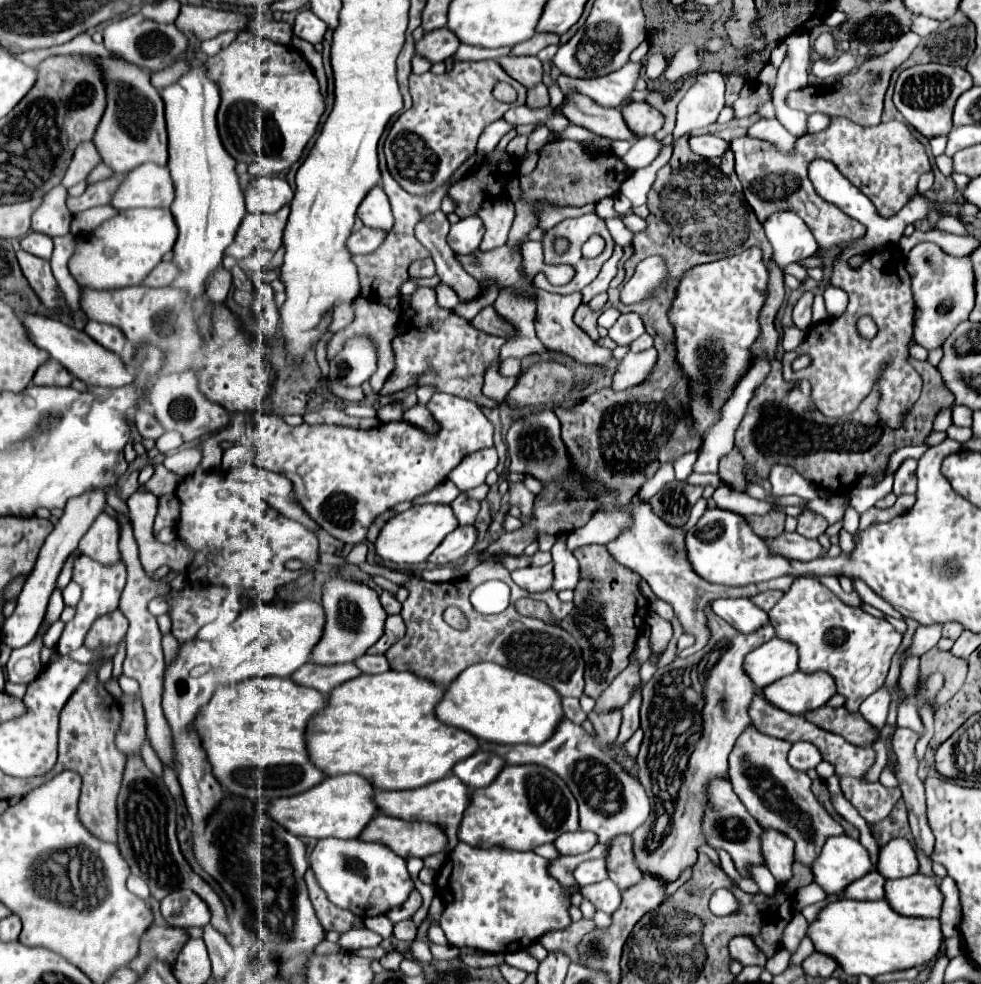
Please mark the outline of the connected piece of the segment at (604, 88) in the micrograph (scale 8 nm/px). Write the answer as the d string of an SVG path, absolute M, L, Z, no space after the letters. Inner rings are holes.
M628 62L620 72L608 74L604 78L592 78L592 82L580 82L562 74L558 84L566 94L578 90L604 108L620 108L630 100L630 94L634 92L634 86L640 78L640 68L640 62Z

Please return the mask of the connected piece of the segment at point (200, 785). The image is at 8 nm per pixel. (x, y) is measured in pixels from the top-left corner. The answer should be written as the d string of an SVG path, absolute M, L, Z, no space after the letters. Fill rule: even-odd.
M230 609L226 615L219 614L218 619L202 627L197 634L196 642L188 642L188 646L180 646L180 654L178 654L176 662L170 668L166 668L166 672L164 672L166 676L164 676L162 710L164 710L164 716L172 730L172 748L174 748L172 762L174 762L182 792L184 792L188 812L196 826L200 826L200 822L204 822L204 814L208 814L208 810L212 810L212 802L220 802L220 798L224 796L224 790L212 774L212 766L206 758L200 734L194 730L194 720L198 718L200 708L206 706L208 700L212 698L212 694L222 687L218 686L216 674L216 668L220 666L220 654L216 652L213 641L230 628L230 624L236 620L239 613ZM202 640L211 642L211 650L208 642L202 642ZM200 668L211 668L211 670L200 672Z

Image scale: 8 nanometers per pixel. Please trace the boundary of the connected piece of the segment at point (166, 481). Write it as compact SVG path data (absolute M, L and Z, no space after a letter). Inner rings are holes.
M156 464L156 472L154 476L146 482L146 488L156 494L156 496L162 496L162 494L170 494L170 492L176 492L176 488L180 486L184 478L166 470L162 464Z

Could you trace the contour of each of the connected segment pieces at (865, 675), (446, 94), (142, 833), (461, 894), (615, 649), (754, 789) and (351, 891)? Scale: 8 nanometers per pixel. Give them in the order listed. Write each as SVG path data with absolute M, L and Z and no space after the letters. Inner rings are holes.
M796 578L794 584L790 586L790 590L784 592L780 602L768 612L768 616L770 616L770 624L776 630L776 636L790 640L798 646L798 654L800 654L798 666L802 672L826 670L828 674L832 674L836 678L838 694L846 696L846 708L850 712L856 712L860 702L884 684L892 656L896 654L896 650L902 644L902 634L898 634L888 620L874 618L860 608L852 608L852 606L844 604L836 594L832 594L816 578Z
M496 60L454 62L452 70L444 74L410 74L410 94L414 104L392 124L384 142L384 154L392 178L406 192L416 196L428 194L444 184L452 172L476 152L482 130L502 118L512 106L526 102L526 88L510 78ZM498 80L516 88L516 102L502 104L494 100L492 88Z
M138 754L128 756L124 782L122 782L122 790L118 796L118 846L132 874L136 874L128 878L128 890L132 894L136 894L142 900L150 898L150 894L156 900L162 900L166 894L170 894L170 890L190 888L208 904L212 912L212 920L210 920L212 926L216 926L216 930L220 930L222 934L230 932L226 910L218 894L200 876L192 872L192 868L180 854L178 840L176 840L176 810L174 810L174 798L170 790L166 788L160 776L148 770L148 766L144 764L144 760Z
M458 842L444 862L444 866L436 872L434 890L436 896L444 902L444 914L440 918L440 928L444 930L450 946L456 948L474 948L480 952L518 952L538 942L542 934L550 930L566 930L572 920L568 914L570 900L580 892L578 886L562 886L550 872L550 862L534 852L516 852L506 850L502 846L490 848L474 848L466 842Z
M580 546L574 550L574 556L580 564L580 582L574 588L574 610L560 620L560 626L576 638L582 650L582 658L586 662L584 694L598 698L628 666L628 650L632 650L640 628L644 626L648 600L638 588L640 576L618 564L604 546Z
M748 726L738 736L736 746L730 752L728 778L736 796L758 820L758 824L762 828L772 828L792 838L796 842L796 862L812 870L812 864L820 856L824 842L830 836L844 834L844 830L810 792L812 780L786 762L790 746L792 744L786 740L762 734L756 726Z
M360 838L318 840L316 848L310 854L310 870L314 872L318 886L326 892L328 900L334 906L348 910L362 920L386 914L390 908L400 906L414 890L404 858L394 854L384 844L364 842Z

